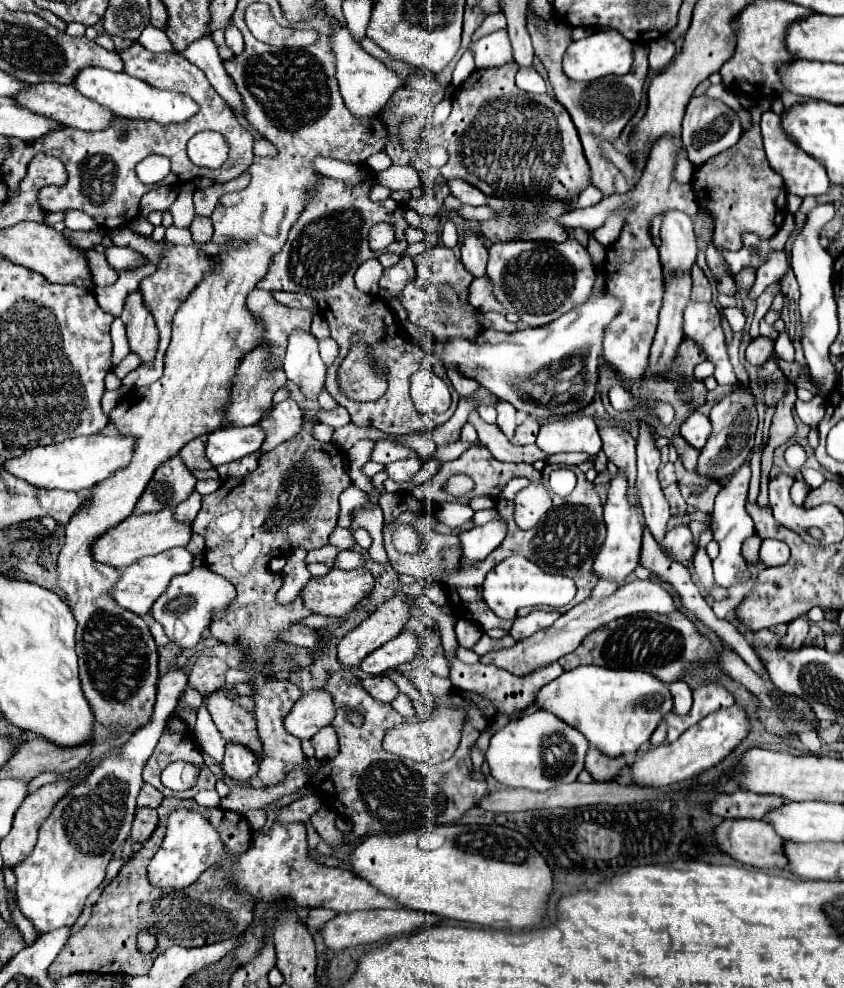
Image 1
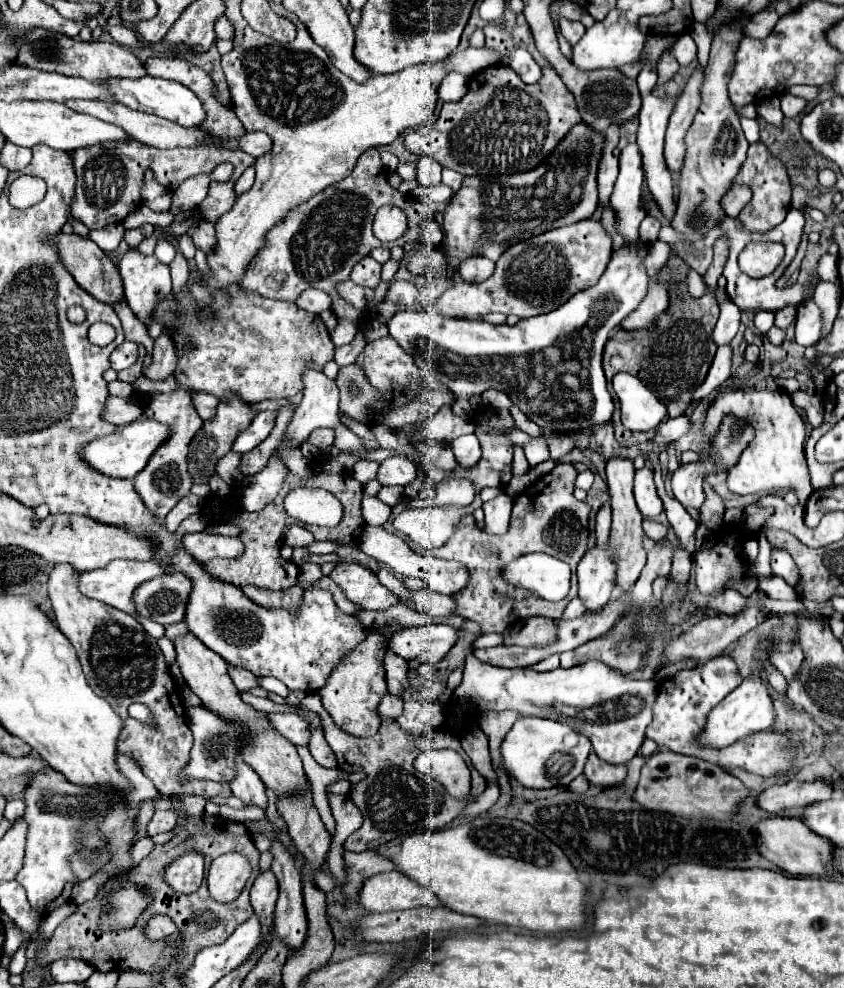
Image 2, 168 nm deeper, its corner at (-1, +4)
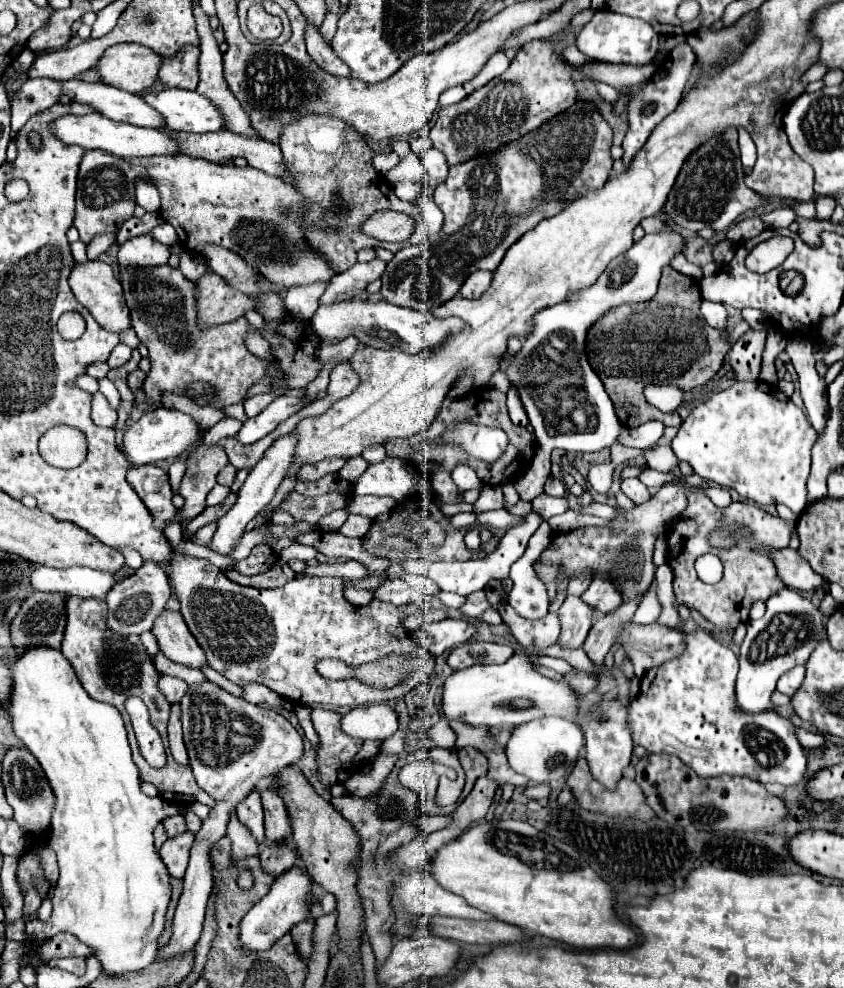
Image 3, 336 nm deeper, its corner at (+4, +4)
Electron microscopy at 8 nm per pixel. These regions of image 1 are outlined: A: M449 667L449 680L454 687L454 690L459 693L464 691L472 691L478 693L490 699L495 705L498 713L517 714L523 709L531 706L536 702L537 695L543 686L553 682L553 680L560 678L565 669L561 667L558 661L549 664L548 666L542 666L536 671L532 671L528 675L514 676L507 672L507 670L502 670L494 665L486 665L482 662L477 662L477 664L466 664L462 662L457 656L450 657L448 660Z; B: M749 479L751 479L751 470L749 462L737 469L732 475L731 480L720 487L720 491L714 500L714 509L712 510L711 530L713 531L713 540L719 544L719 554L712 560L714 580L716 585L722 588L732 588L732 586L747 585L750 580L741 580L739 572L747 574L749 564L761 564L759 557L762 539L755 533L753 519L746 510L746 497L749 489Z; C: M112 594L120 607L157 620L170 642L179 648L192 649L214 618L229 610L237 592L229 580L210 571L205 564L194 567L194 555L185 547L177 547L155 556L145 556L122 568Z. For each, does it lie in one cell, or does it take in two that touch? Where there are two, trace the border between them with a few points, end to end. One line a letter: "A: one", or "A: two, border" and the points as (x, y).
A: one
B: two, border (755, 535), (751, 534), (748, 536), (741, 545), (741, 553), (747, 563)
C: two, border (194, 567), (189, 571), (175, 575), (169, 581), (168, 586), (150, 606), (149, 615)

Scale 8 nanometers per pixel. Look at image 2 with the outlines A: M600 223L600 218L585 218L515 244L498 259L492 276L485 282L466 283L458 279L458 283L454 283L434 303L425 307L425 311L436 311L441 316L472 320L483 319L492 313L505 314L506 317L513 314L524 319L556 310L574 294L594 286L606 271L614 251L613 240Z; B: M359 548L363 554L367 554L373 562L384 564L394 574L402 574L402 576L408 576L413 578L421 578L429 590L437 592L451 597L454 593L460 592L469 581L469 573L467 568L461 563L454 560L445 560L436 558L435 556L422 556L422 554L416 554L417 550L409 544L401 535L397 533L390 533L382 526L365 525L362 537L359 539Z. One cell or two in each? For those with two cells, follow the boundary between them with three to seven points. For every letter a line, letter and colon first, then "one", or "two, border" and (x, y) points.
A: one
B: one

